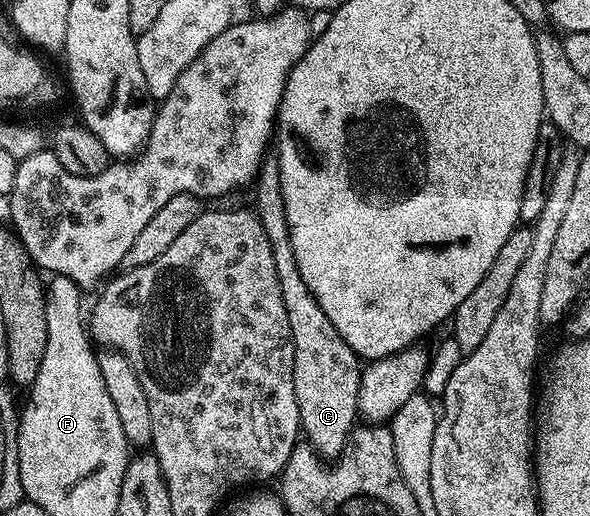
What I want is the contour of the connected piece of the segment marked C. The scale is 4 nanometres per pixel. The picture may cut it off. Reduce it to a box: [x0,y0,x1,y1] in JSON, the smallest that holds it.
[252,157,363,459]

